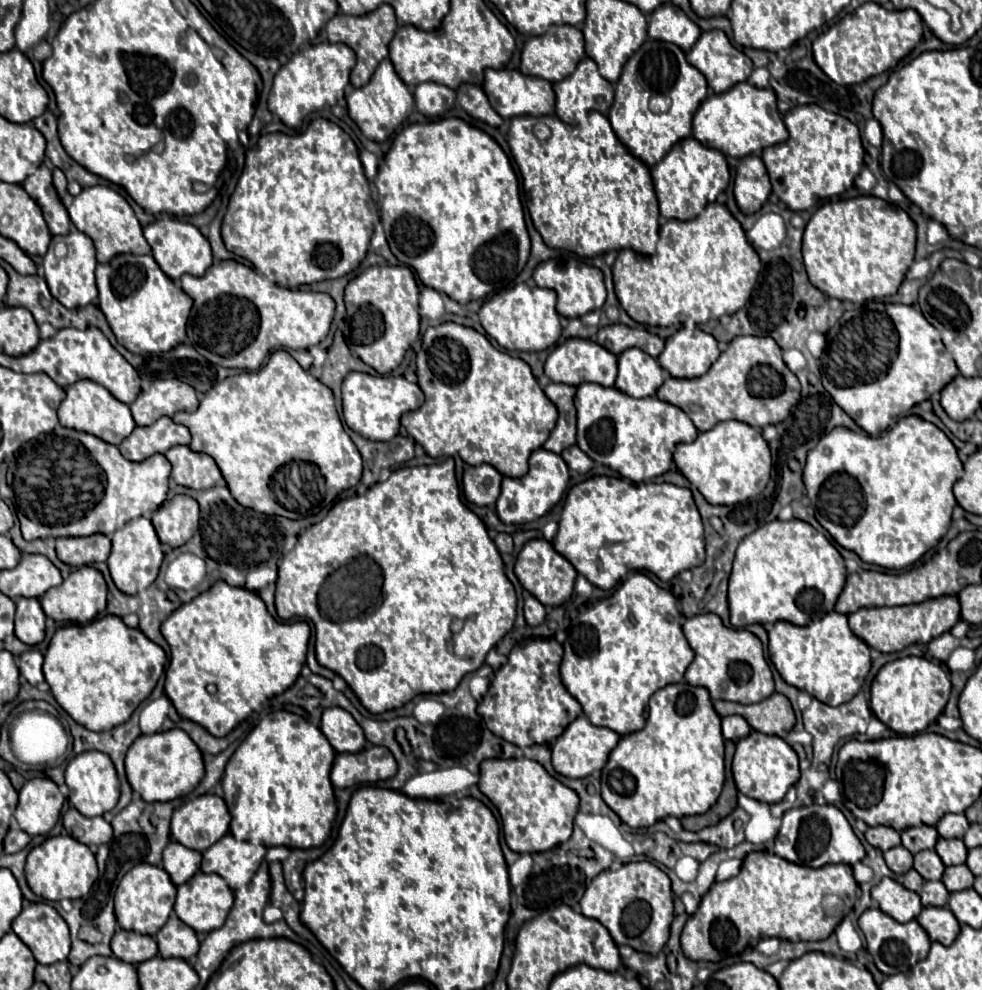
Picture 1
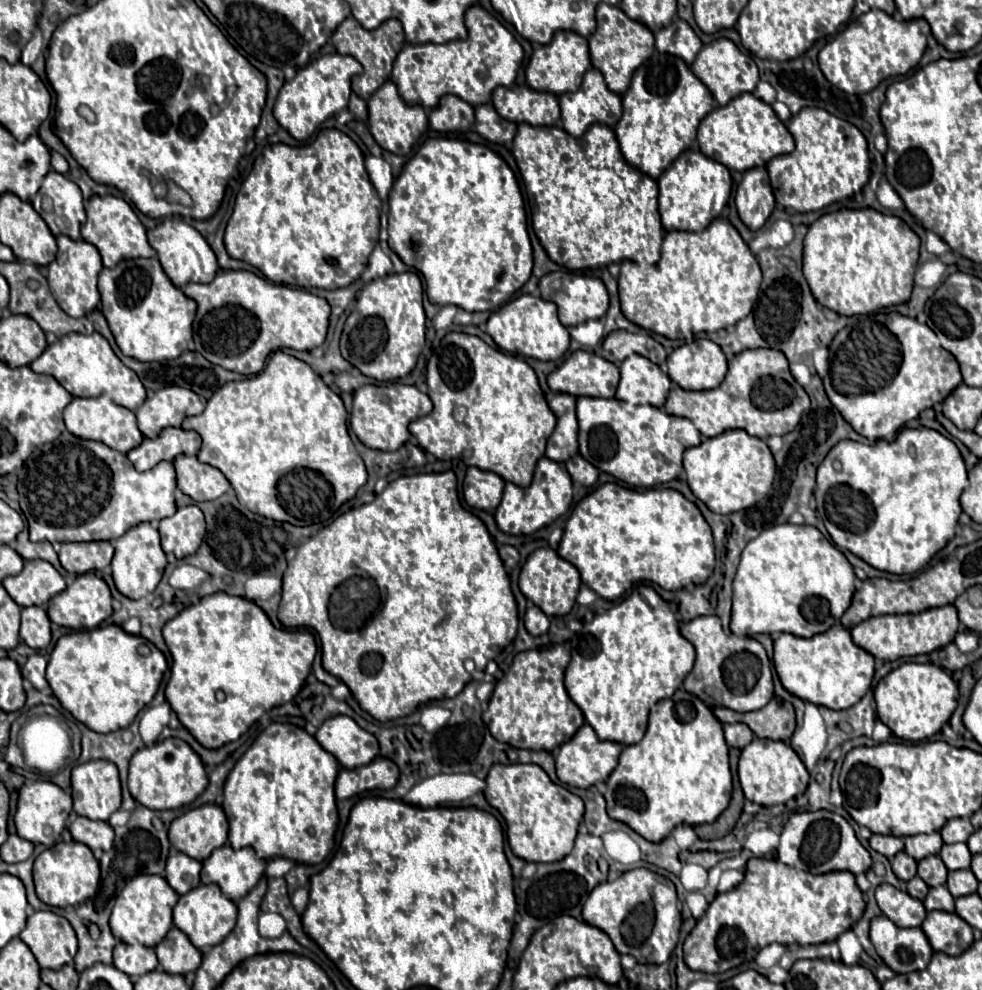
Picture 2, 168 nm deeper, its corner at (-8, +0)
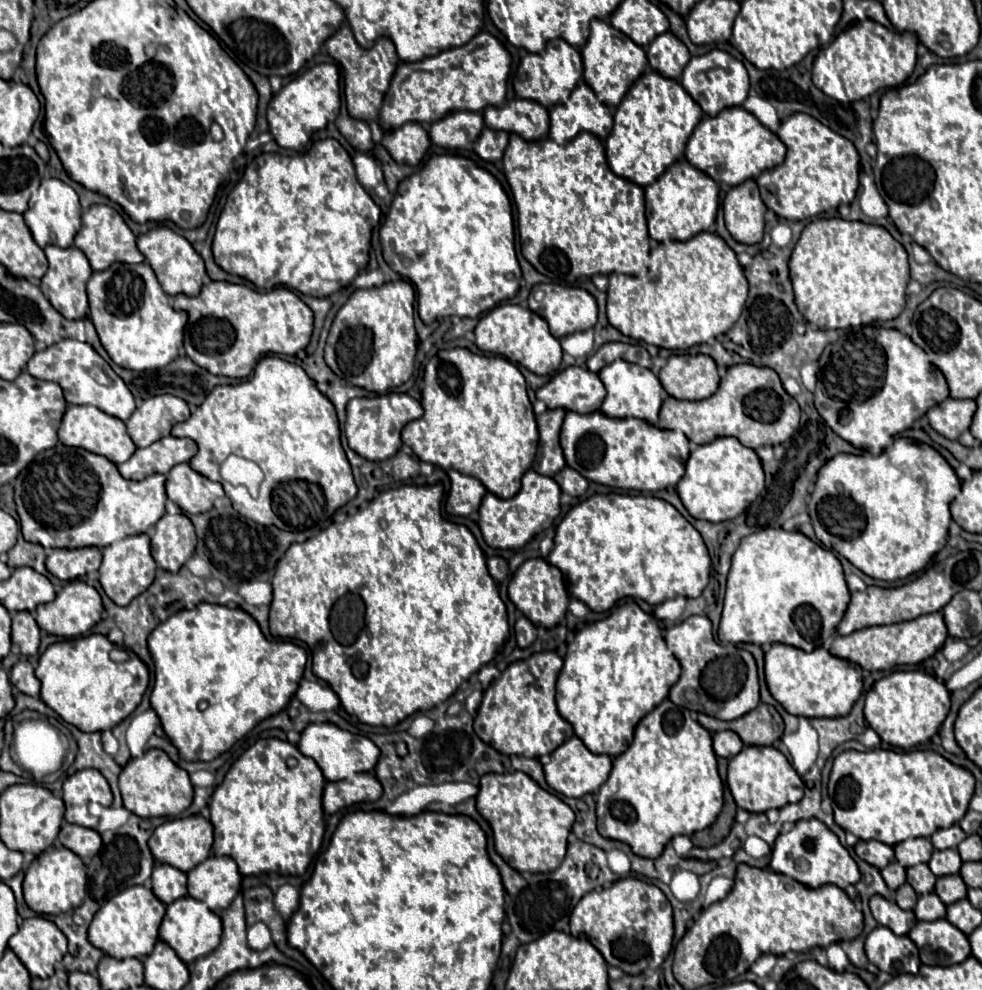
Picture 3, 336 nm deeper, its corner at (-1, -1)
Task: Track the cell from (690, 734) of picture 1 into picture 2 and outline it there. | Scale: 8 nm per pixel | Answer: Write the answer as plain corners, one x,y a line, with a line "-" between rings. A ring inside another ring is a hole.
678,689
672,697
662,699
650,709
648,729
642,741
626,745
620,753
616,769
606,781
606,803
608,815
630,825
648,841
662,841
676,825
700,825
712,823
728,807
732,795
732,773
728,765
728,745
724,739
722,723
696,695

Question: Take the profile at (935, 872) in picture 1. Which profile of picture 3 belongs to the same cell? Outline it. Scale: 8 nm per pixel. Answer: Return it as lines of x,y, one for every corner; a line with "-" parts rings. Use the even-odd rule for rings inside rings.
917,864
917,866
911,866
907,868
907,882
913,886
913,890
921,896
925,892
933,892
933,886
935,886
935,876
933,872
929,870
927,864

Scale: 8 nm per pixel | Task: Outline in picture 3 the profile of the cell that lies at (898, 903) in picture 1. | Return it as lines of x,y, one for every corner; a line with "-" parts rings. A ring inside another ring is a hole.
873,896
869,906
871,906
873,918
881,926
895,932
897,936
905,936
909,932
909,928
913,928
913,924
917,922
913,910
901,910
895,902
887,902
881,896

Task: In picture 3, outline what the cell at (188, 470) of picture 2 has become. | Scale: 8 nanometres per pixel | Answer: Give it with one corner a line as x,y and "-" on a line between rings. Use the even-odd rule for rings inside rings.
177,464
167,474
167,496
185,514
201,514
209,512
215,498
225,496
225,492
219,482
211,482
189,464

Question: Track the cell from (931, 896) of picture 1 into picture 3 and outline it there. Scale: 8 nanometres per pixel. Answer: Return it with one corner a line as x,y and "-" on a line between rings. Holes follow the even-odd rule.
929,892
925,896
919,896
919,902
915,906
915,916
917,920
939,920
945,918
945,904
939,900
935,892

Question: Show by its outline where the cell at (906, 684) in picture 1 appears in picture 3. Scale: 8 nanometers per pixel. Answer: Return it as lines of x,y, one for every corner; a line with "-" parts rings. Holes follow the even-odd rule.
917,670
893,672
877,680
865,696
865,720
869,728
873,728
885,744
903,750
929,742
943,724
949,708
951,700
945,684
935,676

